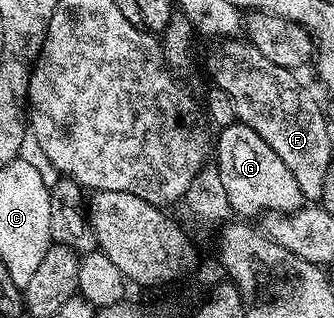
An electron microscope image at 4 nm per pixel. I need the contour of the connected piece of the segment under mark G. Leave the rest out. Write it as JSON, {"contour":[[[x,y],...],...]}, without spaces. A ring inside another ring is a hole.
{"contour":[[[236,122],[221,128],[216,135],[216,166],[220,185],[228,192],[231,212],[238,217],[261,217],[267,213],[288,215],[304,206],[304,198],[296,178],[284,165],[279,154],[253,132],[248,125]]]}

